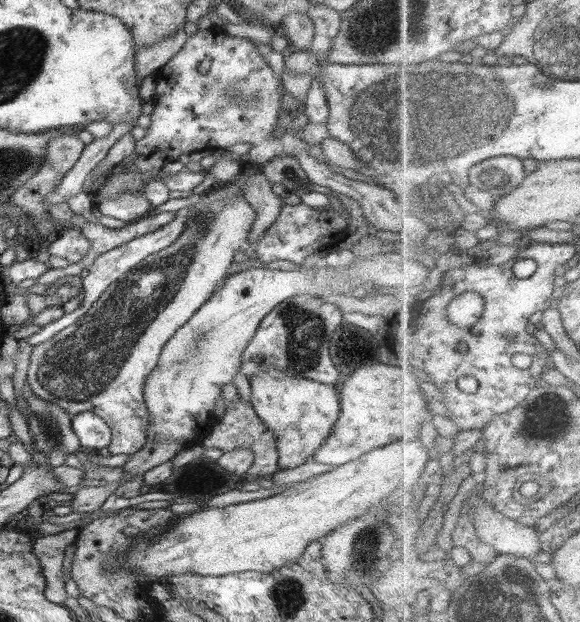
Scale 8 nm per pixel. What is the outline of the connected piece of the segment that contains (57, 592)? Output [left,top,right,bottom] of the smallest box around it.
[32,527,80,605]

